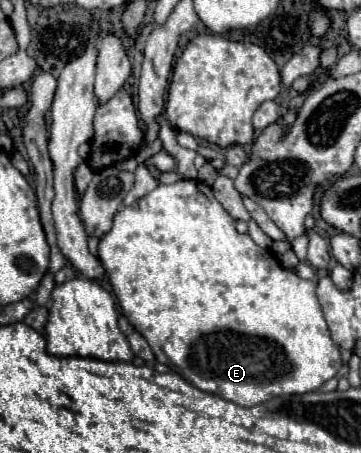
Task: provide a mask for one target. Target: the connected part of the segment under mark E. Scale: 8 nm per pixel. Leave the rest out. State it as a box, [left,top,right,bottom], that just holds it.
[97,179,341,407]

